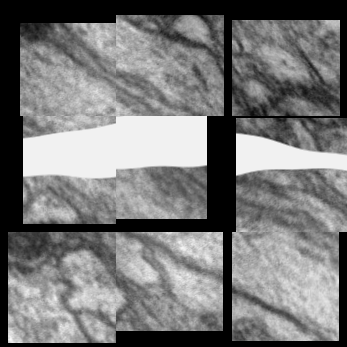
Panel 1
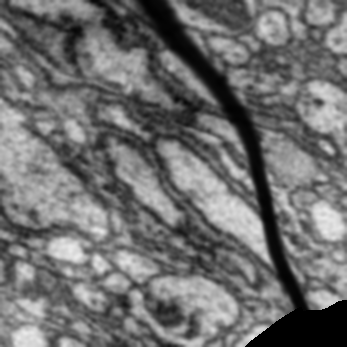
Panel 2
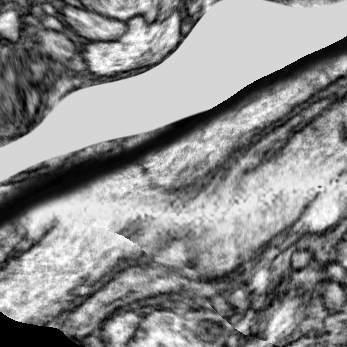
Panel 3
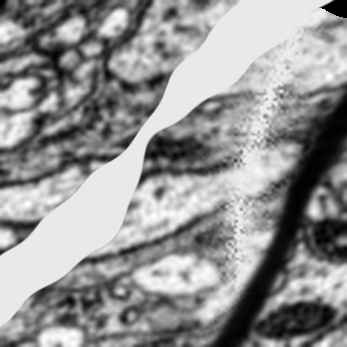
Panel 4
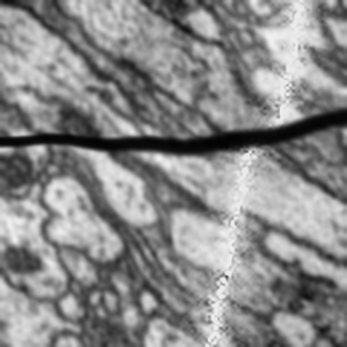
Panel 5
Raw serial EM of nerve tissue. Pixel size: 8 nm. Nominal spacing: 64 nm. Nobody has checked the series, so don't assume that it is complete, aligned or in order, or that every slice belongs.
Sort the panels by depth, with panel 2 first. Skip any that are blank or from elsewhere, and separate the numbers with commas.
2, 4, 5, 1, 3

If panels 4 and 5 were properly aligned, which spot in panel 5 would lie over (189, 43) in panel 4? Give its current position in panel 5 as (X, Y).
(189, 87)

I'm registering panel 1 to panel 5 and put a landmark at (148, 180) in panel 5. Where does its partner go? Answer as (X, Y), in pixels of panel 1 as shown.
(146, 243)

